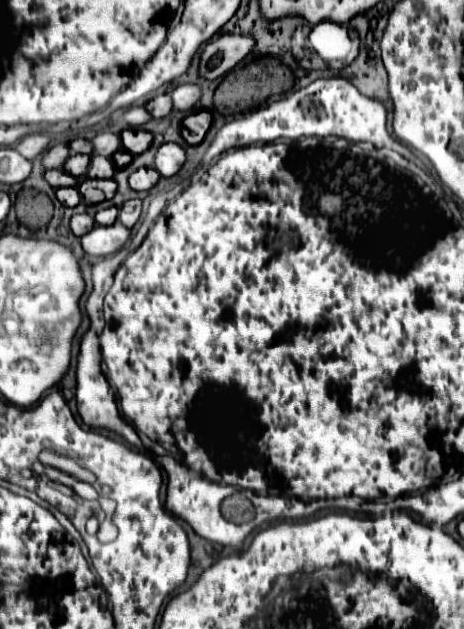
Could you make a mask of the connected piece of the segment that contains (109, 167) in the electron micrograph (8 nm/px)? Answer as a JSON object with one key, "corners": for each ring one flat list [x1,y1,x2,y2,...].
{"corners":[[92,156,90,168,84,178,112,178,116,174,116,166,110,158,104,156]]}

